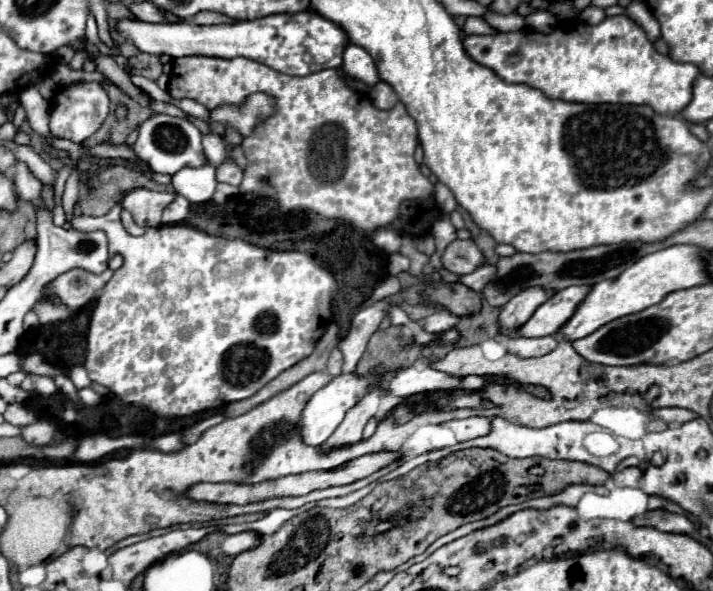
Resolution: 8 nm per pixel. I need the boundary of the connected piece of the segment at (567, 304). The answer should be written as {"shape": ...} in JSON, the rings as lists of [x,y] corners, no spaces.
{"shape":[[[574,285],[566,287],[558,293],[554,293],[546,303],[542,303],[536,313],[530,317],[522,329],[518,329],[518,335],[522,337],[546,337],[554,335],[558,329],[562,329],[574,315],[574,311],[580,307],[580,303],[586,299],[586,295],[592,291],[594,285]]]}

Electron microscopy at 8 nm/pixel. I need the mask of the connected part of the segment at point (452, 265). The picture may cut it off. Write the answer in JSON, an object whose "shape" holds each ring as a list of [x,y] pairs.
{"shape":[[[456,239],[442,253],[442,265],[456,275],[472,273],[482,263],[484,263],[484,255],[480,253],[480,249],[474,245],[472,239],[466,241]]]}

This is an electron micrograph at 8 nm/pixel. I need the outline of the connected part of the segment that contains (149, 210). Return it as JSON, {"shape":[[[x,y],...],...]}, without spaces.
{"shape":[[[132,189],[120,201],[126,211],[132,213],[140,227],[158,227],[162,211],[174,201],[176,193],[156,193],[150,189]]]}

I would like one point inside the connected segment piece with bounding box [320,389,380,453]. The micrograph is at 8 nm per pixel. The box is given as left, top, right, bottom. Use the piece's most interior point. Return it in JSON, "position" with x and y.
{"position":[349,432]}

